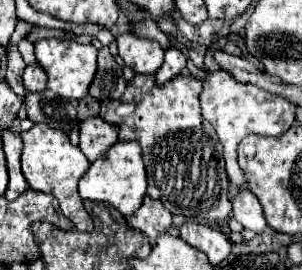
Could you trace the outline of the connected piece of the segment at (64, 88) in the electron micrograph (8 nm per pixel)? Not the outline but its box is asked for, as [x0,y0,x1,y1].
[35,39,97,99]

